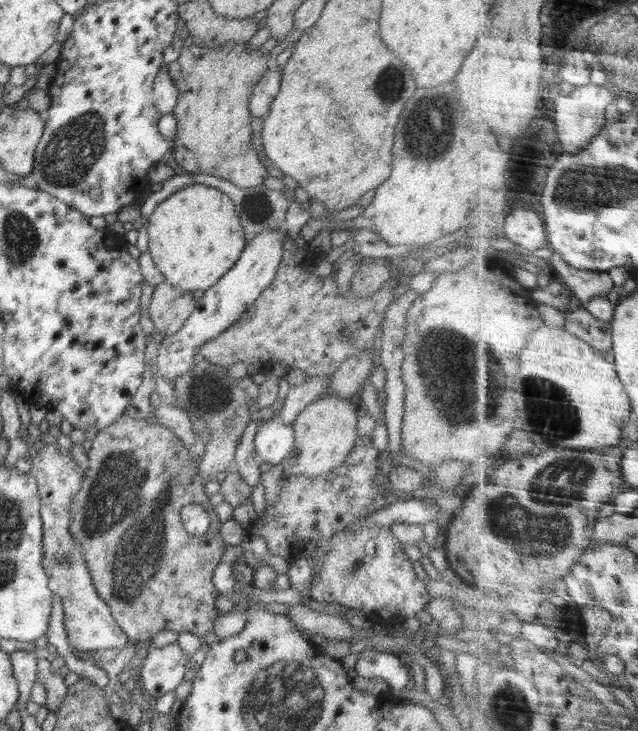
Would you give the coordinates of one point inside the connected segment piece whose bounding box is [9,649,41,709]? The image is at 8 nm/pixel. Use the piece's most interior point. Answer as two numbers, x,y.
24,663

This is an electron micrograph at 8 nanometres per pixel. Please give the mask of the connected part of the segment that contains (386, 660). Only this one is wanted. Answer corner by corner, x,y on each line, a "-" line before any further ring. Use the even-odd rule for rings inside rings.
369,648
359,654
355,670
369,680
384,680
391,691
411,687
411,672
402,665
397,654
377,652

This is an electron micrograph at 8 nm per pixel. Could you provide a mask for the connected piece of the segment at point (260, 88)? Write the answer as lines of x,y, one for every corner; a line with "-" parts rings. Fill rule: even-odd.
280,68
269,69
261,79
254,85
254,90
249,102
251,116
264,118
266,112
270,110
272,100
276,98
278,90
280,90
280,80
282,80
282,72

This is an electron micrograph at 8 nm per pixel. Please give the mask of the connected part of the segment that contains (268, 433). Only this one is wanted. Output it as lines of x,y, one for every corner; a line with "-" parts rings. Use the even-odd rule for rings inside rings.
278,418
268,419
256,430
254,448
262,463
281,463
293,449
294,431
291,425
282,424

